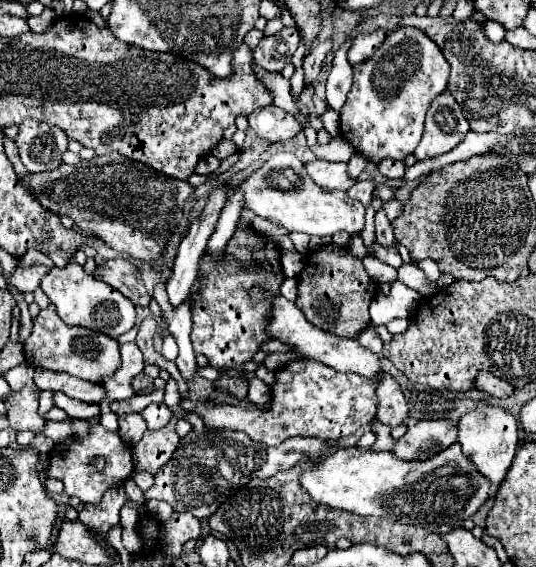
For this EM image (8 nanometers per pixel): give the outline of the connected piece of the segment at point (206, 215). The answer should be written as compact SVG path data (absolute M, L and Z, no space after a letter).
M225 185L217 187L209 195L205 209L189 225L189 231L179 245L179 255L175 259L173 277L167 283L167 295L173 305L179 305L185 299L185 295L189 295L189 289L199 273L199 261L203 257L207 239L215 231L223 205L225 205Z

